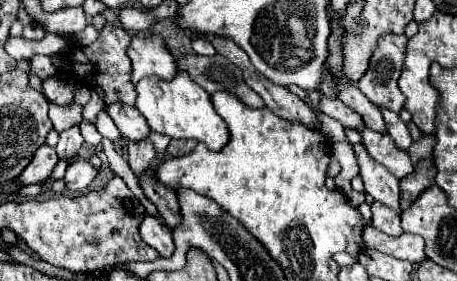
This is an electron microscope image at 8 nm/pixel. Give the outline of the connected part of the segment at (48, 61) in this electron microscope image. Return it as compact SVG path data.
M34 55L30 59L30 73L38 75L40 79L50 79L54 73L60 73L54 65L54 57L50 55Z

